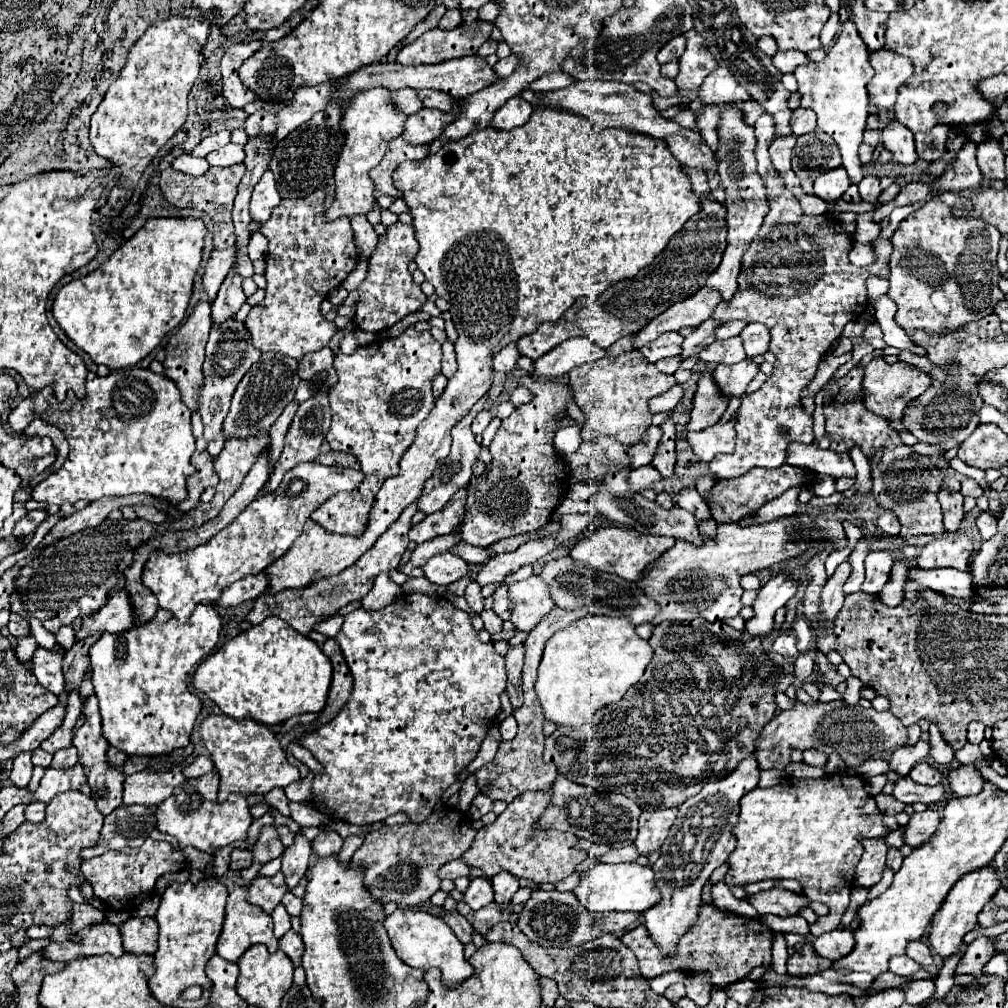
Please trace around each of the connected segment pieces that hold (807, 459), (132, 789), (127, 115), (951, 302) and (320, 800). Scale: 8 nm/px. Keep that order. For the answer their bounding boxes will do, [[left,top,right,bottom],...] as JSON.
[[785,440,855,478],[123,756,195,806],[89,16,209,186],[889,200,1005,336],[299,594,505,826]]

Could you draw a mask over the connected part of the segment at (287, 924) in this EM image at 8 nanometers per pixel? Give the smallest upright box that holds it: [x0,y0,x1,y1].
[271,904,291,938]

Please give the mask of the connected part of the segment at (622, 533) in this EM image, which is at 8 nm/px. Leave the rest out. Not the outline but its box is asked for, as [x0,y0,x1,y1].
[569,526,675,582]

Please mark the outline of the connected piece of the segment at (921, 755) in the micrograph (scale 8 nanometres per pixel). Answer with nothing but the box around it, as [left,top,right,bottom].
[889,742,929,776]

